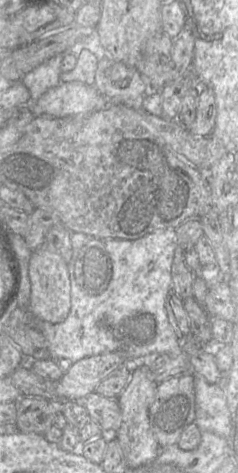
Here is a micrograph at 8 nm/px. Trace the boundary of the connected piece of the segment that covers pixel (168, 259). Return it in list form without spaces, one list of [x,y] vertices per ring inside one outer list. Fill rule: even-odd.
[[[174,228],[154,231],[138,239],[101,239],[111,257],[111,280],[104,292],[90,295],[80,288],[73,276],[71,280],[71,308],[67,318],[61,323],[35,321],[35,327],[48,342],[50,358],[53,360],[80,359],[109,352],[122,352],[128,359],[147,355],[179,353],[182,340],[177,337],[169,323],[165,302],[172,291],[172,263],[178,245]]]

